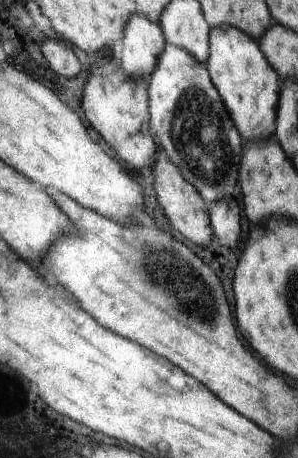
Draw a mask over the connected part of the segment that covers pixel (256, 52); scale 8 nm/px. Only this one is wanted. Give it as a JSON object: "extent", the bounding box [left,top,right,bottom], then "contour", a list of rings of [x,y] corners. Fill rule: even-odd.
{"extent":[206,26,278,142],"contour":[[[220,26],[209,31],[209,56],[206,61],[211,79],[219,90],[231,118],[245,142],[268,137],[277,125],[278,72],[270,65],[258,41],[232,26]]]}

